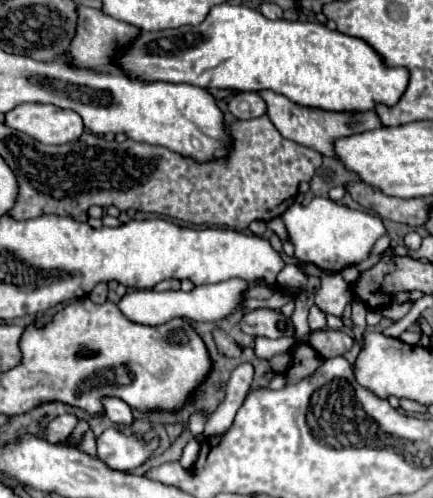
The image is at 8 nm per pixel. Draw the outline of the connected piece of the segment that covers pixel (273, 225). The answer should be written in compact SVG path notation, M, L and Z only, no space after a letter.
M280 217L273 218L266 222L267 228L273 230L274 233L280 238L281 242L288 239L287 230Z

